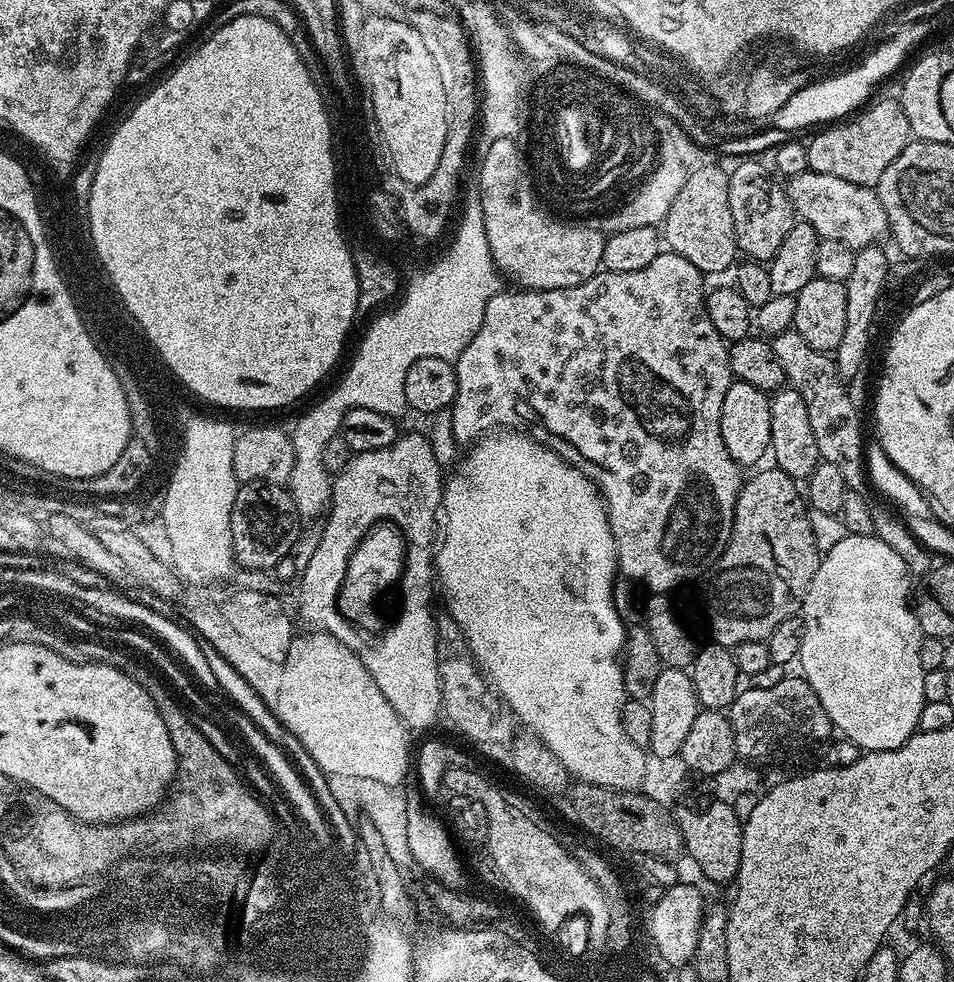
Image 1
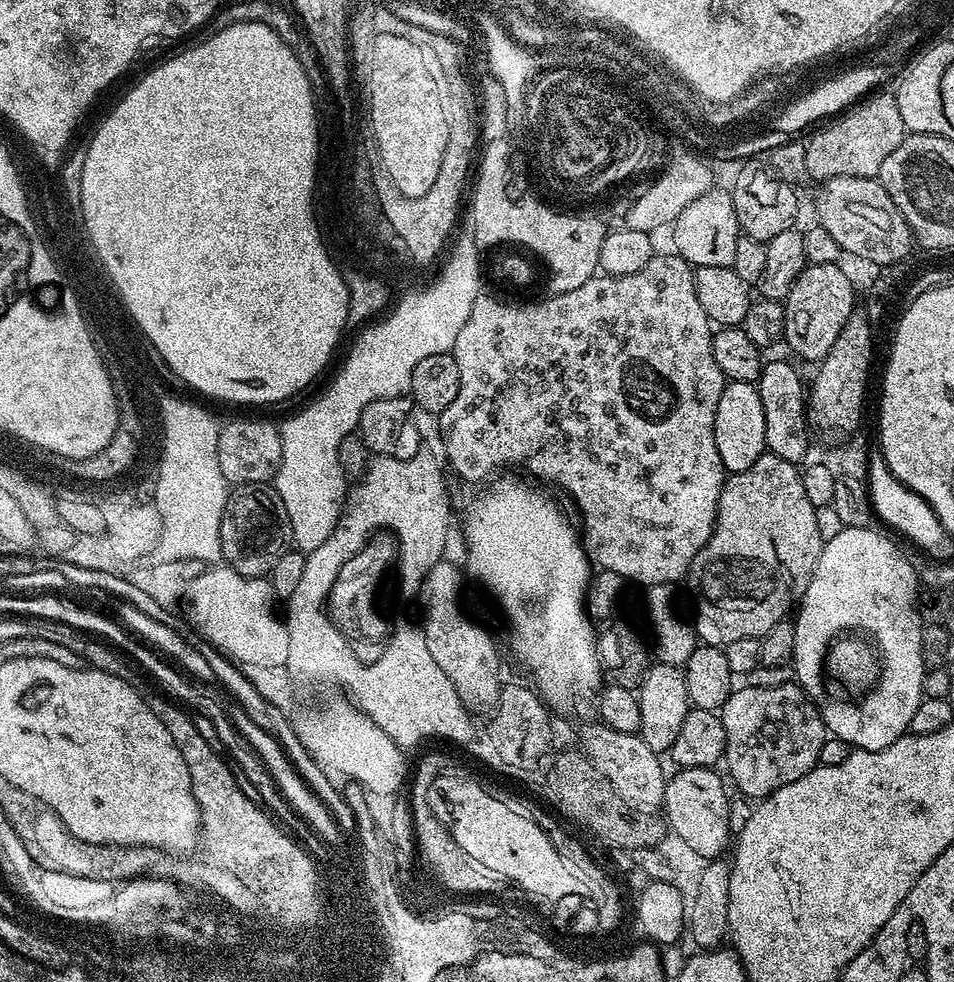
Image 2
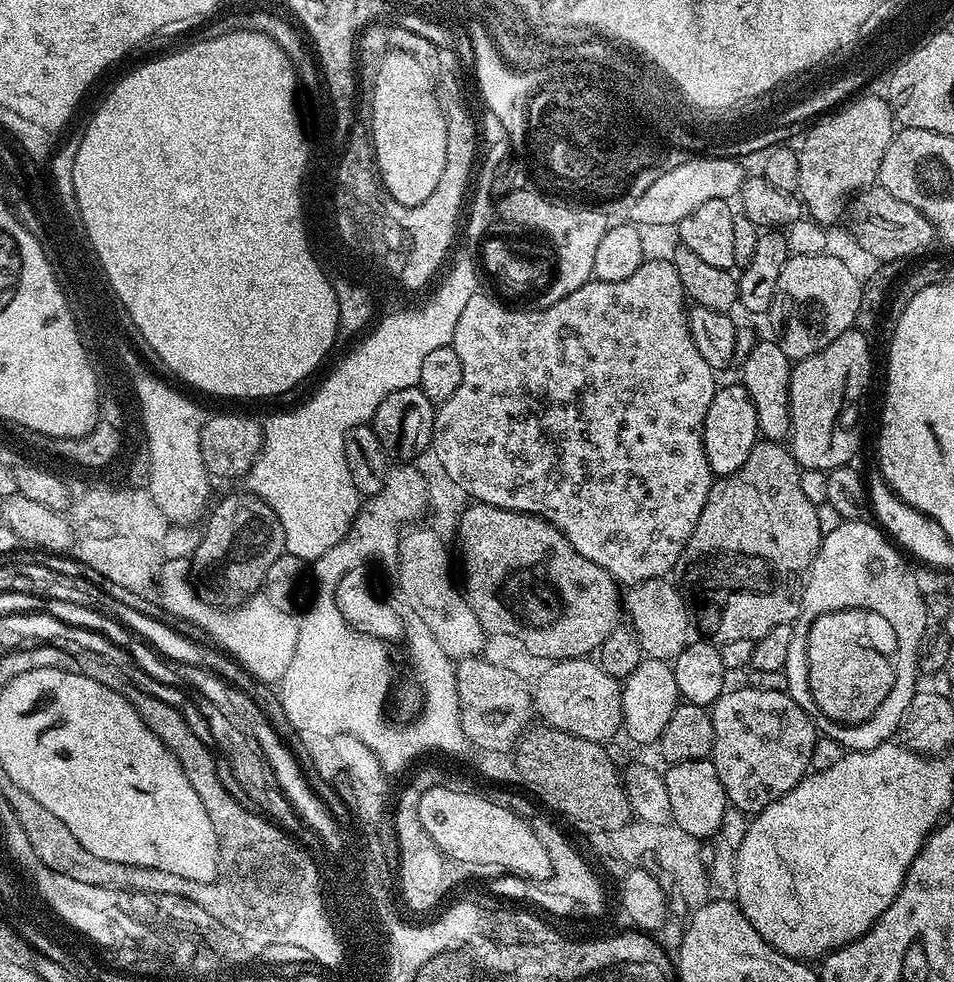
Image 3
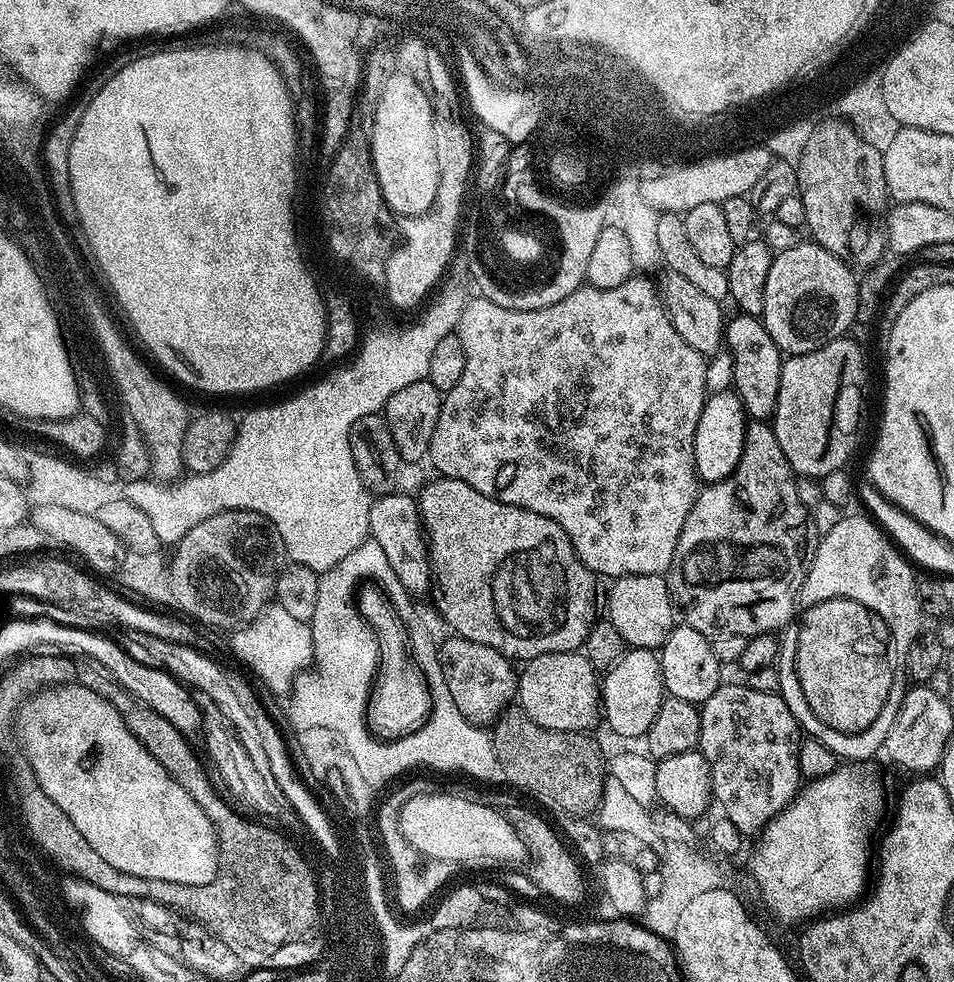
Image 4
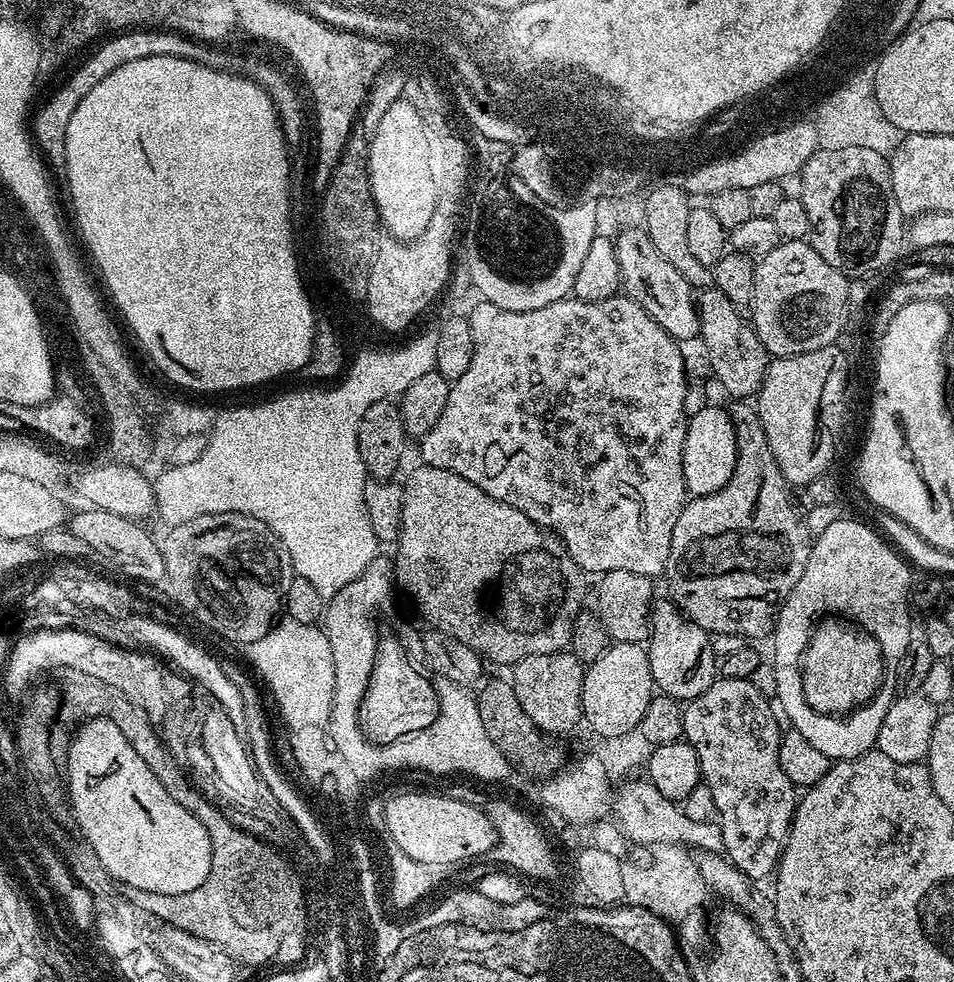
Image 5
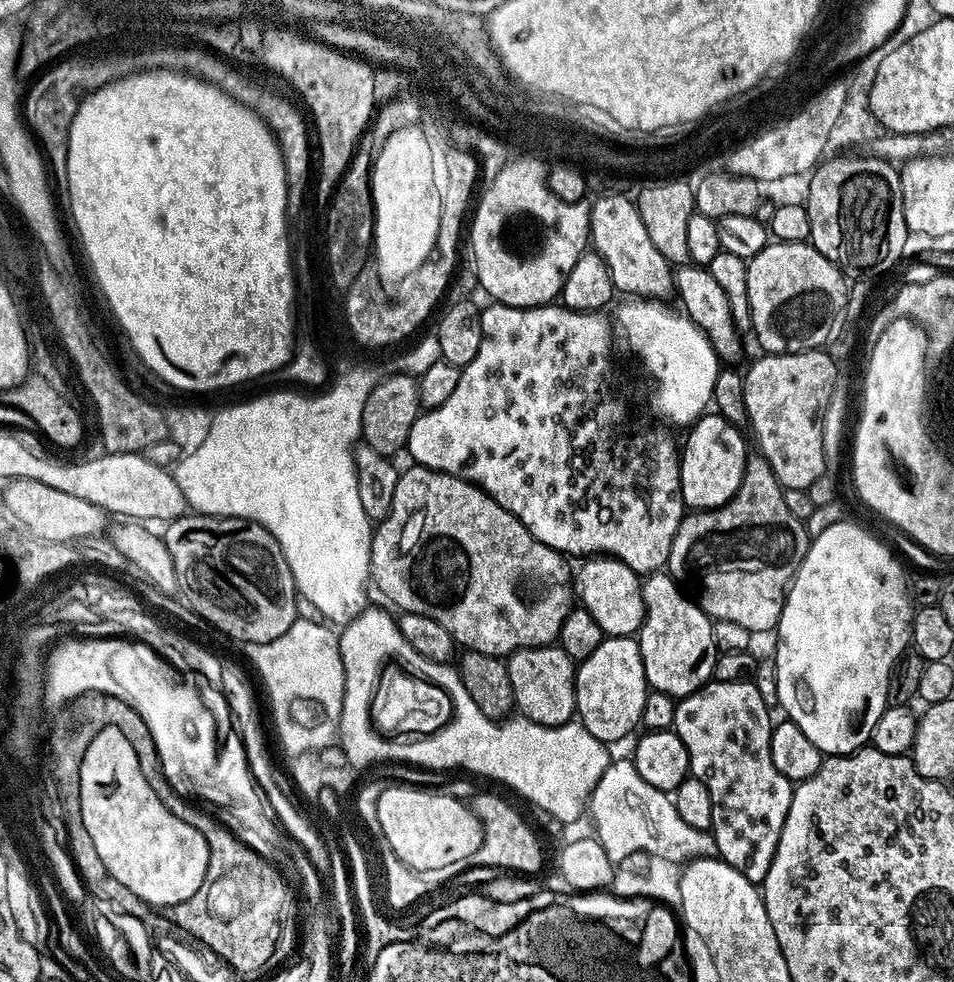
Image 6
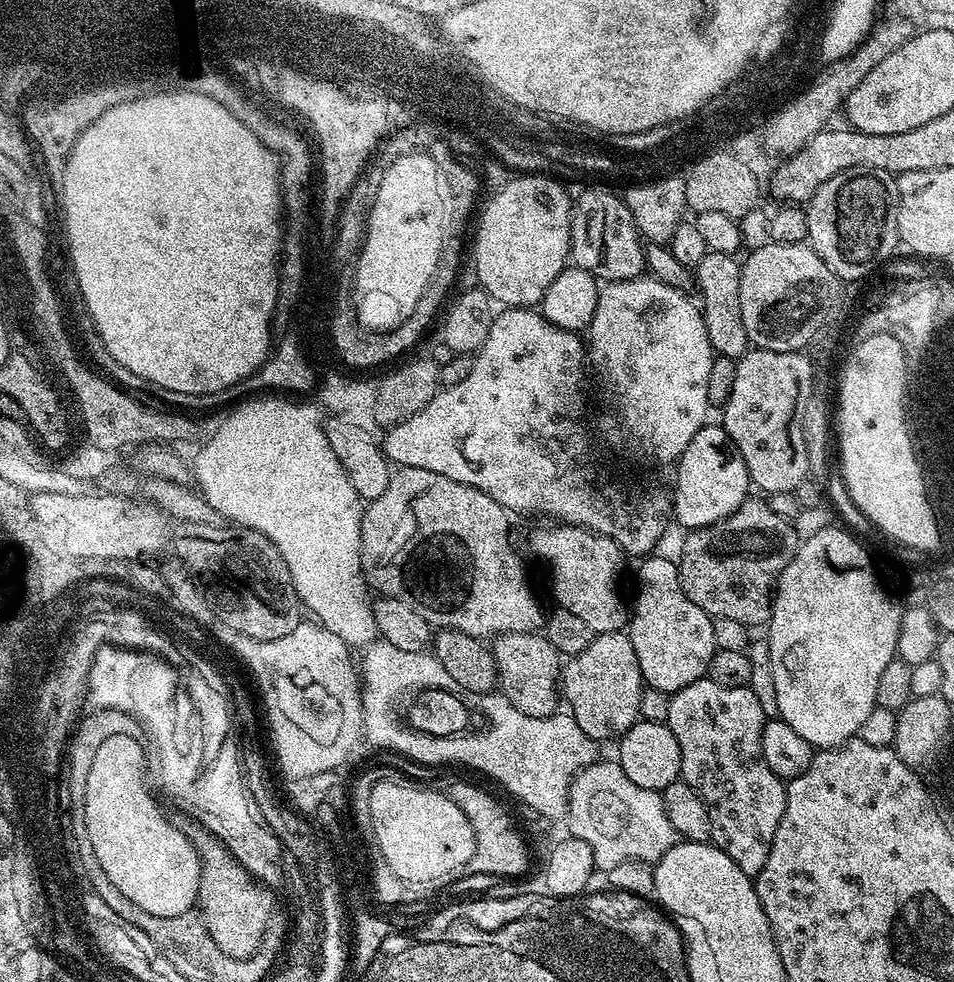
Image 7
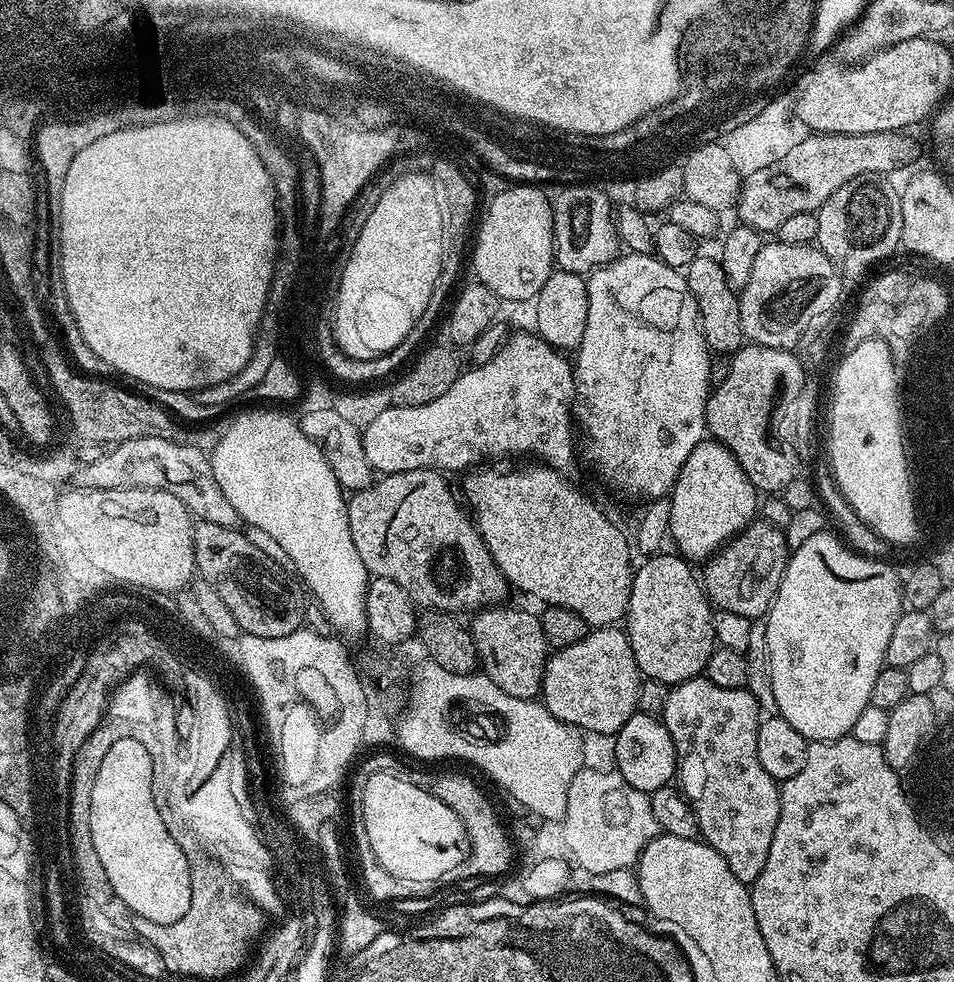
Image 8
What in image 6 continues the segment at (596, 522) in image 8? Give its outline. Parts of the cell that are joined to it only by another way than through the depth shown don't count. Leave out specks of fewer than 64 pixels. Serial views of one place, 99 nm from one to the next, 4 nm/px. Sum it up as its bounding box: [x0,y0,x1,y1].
[574,554,644,637]

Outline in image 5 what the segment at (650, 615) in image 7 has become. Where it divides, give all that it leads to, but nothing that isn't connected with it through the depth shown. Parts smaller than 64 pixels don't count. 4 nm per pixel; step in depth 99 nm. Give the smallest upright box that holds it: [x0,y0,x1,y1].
[646,599,718,702]

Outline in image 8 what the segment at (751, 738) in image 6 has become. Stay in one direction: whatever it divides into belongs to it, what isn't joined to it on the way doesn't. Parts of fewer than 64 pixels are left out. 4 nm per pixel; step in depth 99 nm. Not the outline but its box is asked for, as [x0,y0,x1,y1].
[662,678,780,886]

